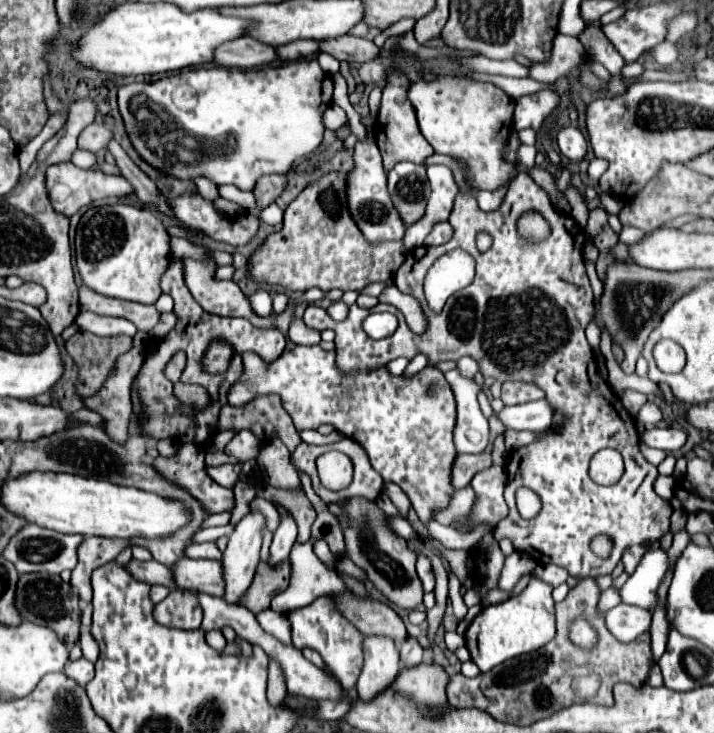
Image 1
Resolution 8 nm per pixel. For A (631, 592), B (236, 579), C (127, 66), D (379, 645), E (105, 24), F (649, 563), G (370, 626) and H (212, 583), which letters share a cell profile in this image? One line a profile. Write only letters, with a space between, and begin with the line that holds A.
A F
B
C E
D
G
H

